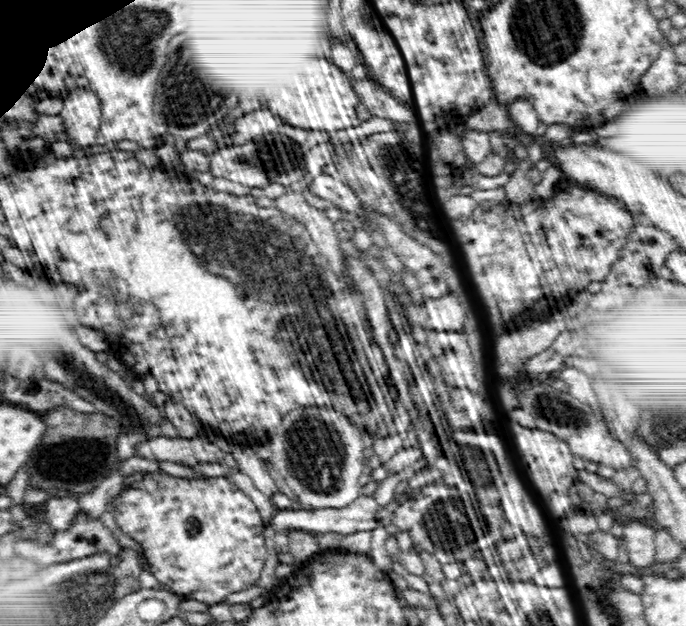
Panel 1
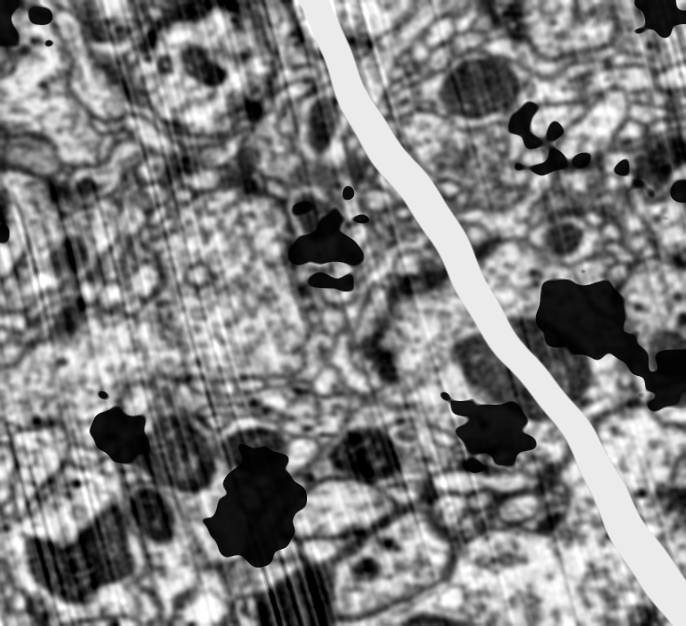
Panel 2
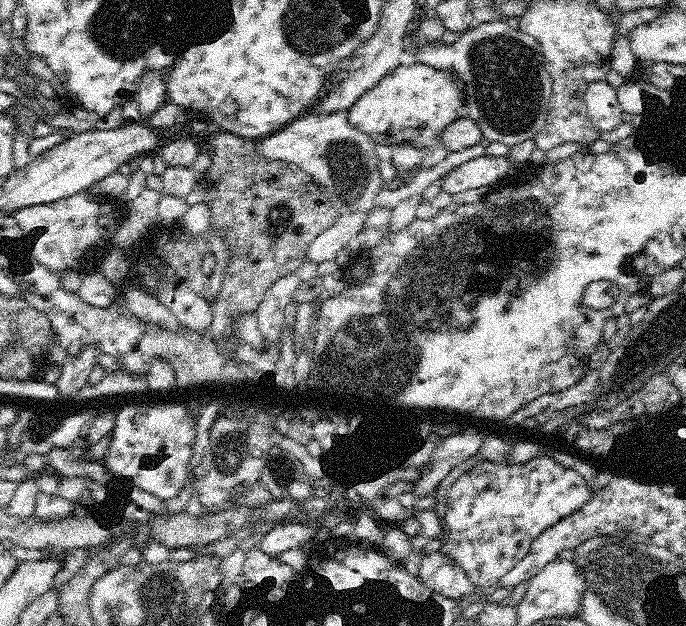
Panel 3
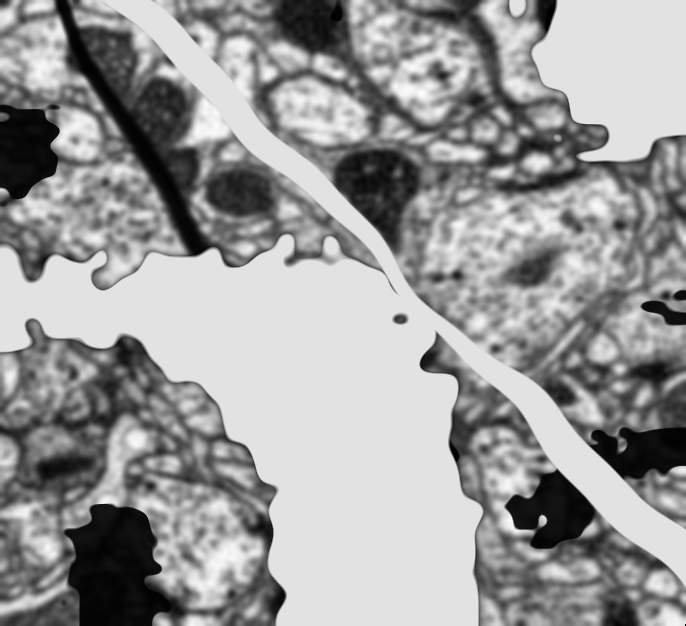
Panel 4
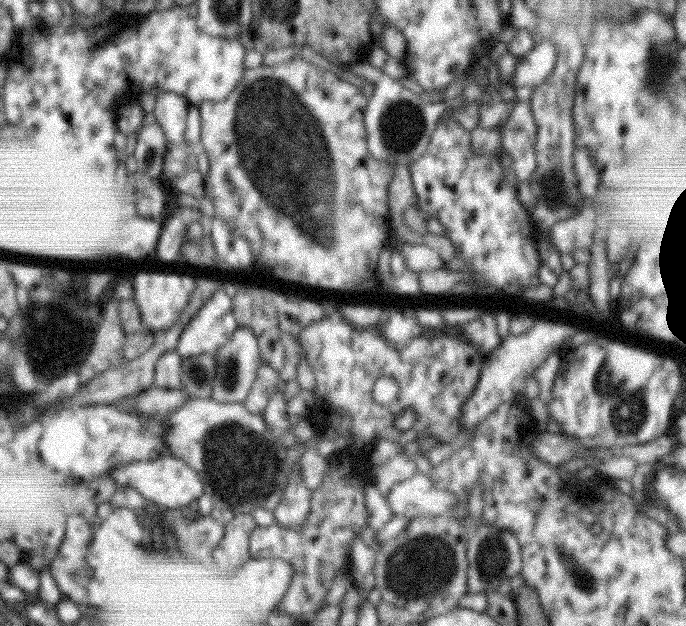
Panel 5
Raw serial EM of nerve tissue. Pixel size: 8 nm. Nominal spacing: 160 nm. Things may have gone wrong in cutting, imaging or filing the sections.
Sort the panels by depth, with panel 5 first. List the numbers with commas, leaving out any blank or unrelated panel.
5, 2, 4, 1, 3

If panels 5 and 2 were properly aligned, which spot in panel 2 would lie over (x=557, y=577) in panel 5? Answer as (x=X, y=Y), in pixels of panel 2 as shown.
(x=49, y=121)

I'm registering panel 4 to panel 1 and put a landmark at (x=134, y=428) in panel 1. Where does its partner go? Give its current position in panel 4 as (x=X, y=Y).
(x=127, y=433)

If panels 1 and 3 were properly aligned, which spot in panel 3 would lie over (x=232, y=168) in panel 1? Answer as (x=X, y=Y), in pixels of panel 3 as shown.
(x=465, y=186)

